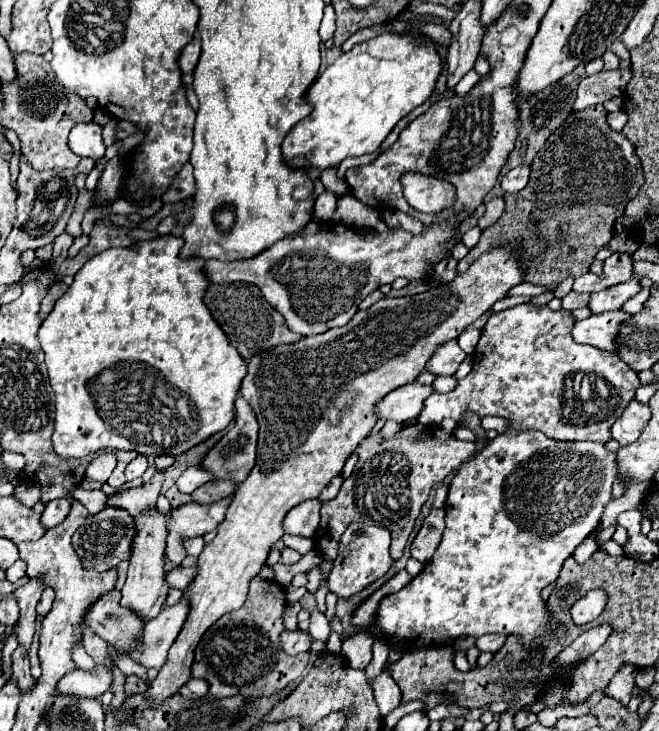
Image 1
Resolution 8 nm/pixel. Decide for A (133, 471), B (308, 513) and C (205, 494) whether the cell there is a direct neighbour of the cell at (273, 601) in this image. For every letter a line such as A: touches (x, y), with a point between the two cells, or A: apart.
A: apart
B: apart
C: apart

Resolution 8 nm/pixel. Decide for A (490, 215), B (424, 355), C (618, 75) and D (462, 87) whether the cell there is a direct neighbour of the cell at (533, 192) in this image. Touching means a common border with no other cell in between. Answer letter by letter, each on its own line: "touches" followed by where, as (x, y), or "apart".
A: touches (499, 216)
B: touches (491, 250)
C: touches (588, 107)
D: apart

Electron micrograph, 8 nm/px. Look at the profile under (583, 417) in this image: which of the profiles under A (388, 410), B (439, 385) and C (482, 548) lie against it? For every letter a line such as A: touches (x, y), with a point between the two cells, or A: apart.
A: touches (423, 405)
B: touches (447, 392)
C: touches (555, 438)

